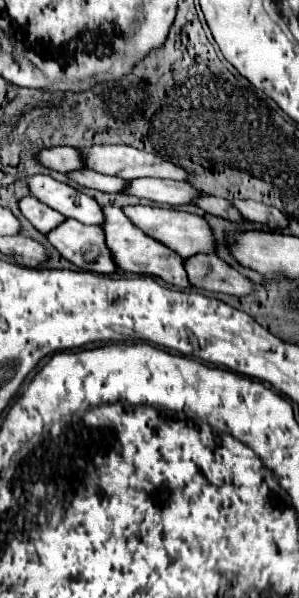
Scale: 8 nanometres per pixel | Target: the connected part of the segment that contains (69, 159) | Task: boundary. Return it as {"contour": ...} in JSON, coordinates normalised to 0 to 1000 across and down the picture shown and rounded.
{"contour":[[[204,244],[204,247],[164,247],[144,251],[130,258],[130,271],[171,284],[191,288],[251,288],[251,284],[278,284],[278,258],[264,247],[231,247],[231,244]]]}

